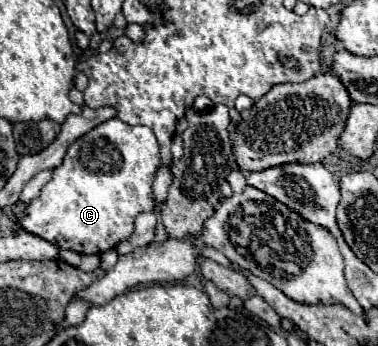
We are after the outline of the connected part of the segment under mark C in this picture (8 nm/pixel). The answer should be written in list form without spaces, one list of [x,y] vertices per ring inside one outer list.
[[[118,117],[108,119],[70,145],[64,163],[54,169],[52,179],[28,205],[24,219],[20,219],[20,225],[30,233],[40,235],[42,239],[48,239],[60,249],[70,249],[80,255],[98,255],[114,249],[118,243],[130,239],[138,213],[154,211],[158,207],[152,195],[152,183],[160,163],[160,149],[150,127],[132,127]]]

